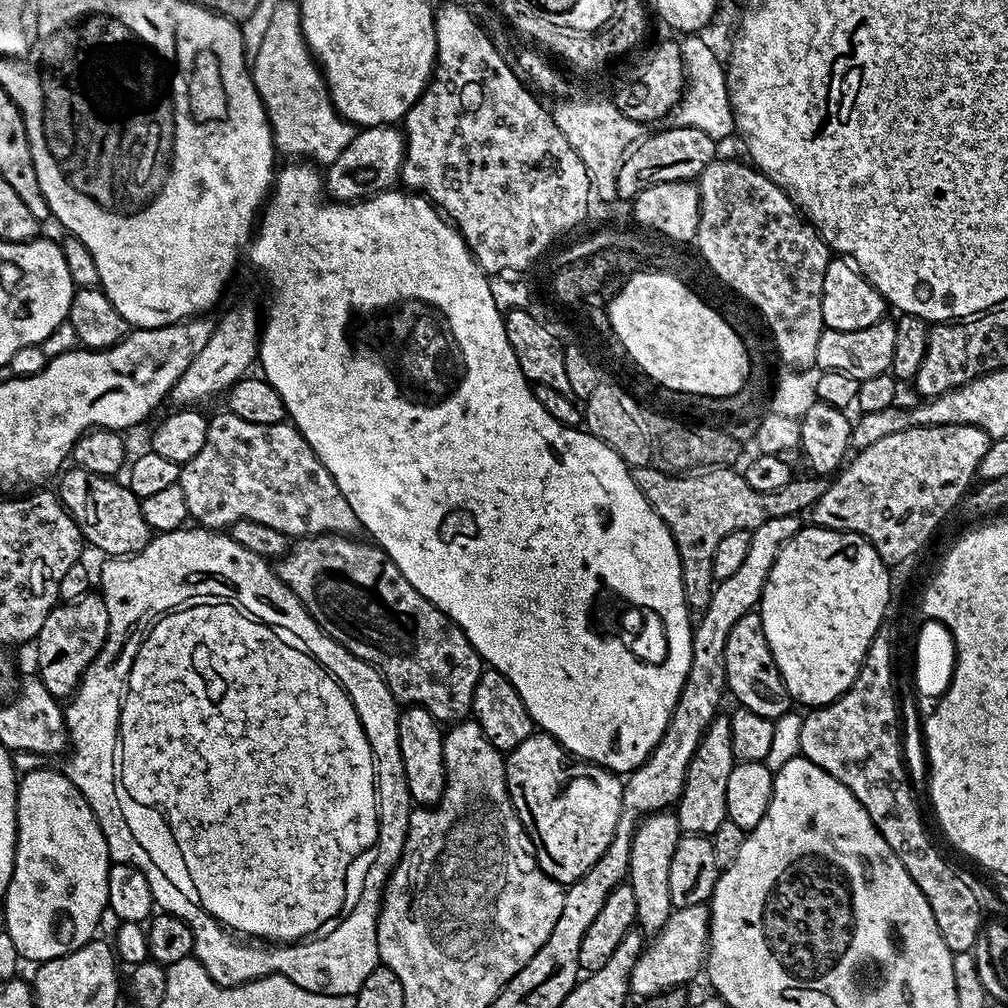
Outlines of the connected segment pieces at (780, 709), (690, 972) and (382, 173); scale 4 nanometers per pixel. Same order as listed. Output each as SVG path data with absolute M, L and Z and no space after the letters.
M759 611L742 614L734 630L730 630L730 638L726 638L726 682L731 699L733 696L739 707L754 710L754 714L762 714L762 718L775 722L780 716L793 711L792 695L786 690L786 682L774 662L770 642L766 642L766 630L762 630Z
M699 904L698 906L686 906L685 908L678 908L673 911L671 918L668 919L666 926L663 931L658 934L657 940L653 945L652 943L645 947L641 956L637 960L637 964L633 968L632 978L631 978L631 991L633 993L642 996L641 998L649 998L652 996L656 996L661 992L668 992L672 989L679 989L681 986L688 986L688 983L691 982L692 979L695 978L696 975L701 975L702 969L705 967L707 958L708 958L708 938L712 935L712 914L708 904Z
M385 126L383 128L366 128L357 131L354 142L350 142L350 146L346 146L346 150L332 164L327 165L326 175L322 180L323 185L326 187L327 195L333 201L350 204L371 200L372 197L377 196L380 192L395 189L404 171L405 153L406 137L399 127Z

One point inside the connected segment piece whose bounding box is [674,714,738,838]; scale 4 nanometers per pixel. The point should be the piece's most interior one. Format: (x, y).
(701, 810)

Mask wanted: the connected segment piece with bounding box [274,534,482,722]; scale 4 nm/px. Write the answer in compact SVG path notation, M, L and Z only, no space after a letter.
M335 534L297 539L287 554L275 561L278 578L304 603L304 608L330 638L380 671L386 686L390 686L390 694L394 694L401 705L430 710L430 714L441 722L456 722L467 717L474 686L482 671L479 654L463 630L445 612L438 610L438 606L418 594L381 548L367 539L356 539L351 535Z

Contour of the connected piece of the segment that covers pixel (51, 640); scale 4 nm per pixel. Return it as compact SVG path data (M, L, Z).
M89 594L69 604L57 603L50 610L46 622L42 622L42 630L36 635L36 664L40 680L57 698L71 697L84 672L94 662L94 658L102 650L108 637L108 611L103 595Z

